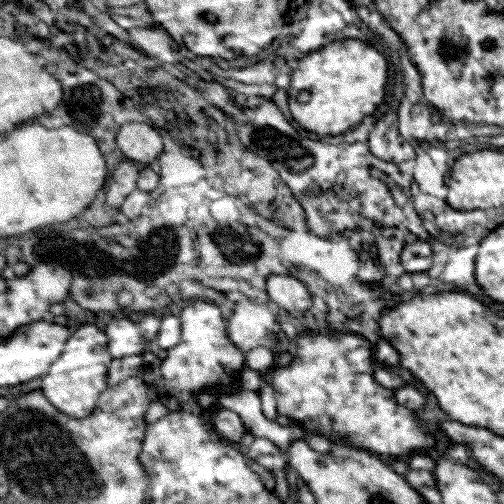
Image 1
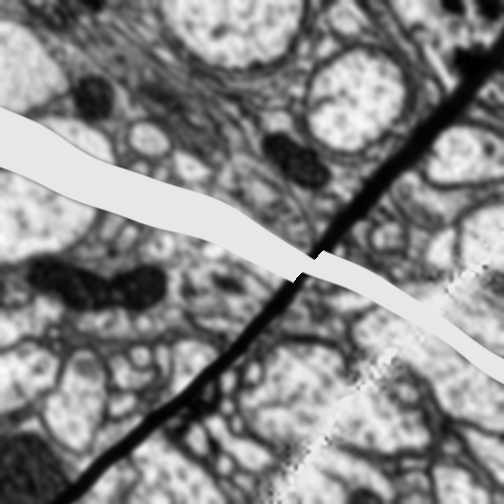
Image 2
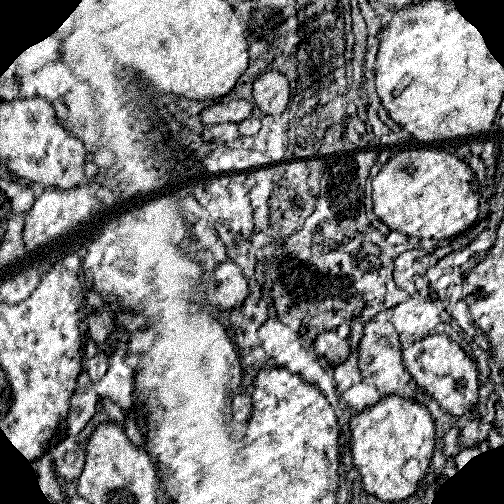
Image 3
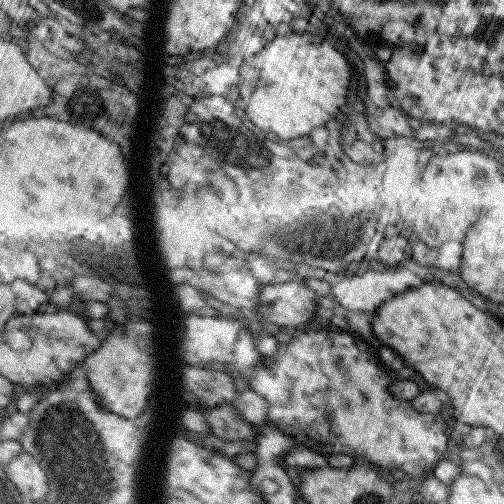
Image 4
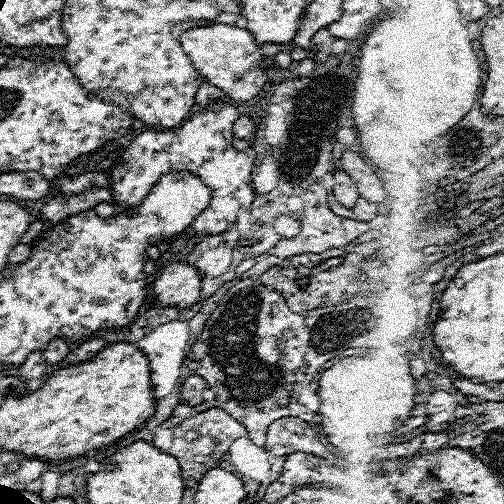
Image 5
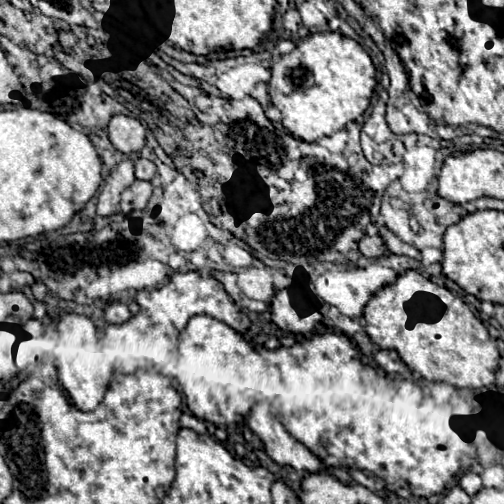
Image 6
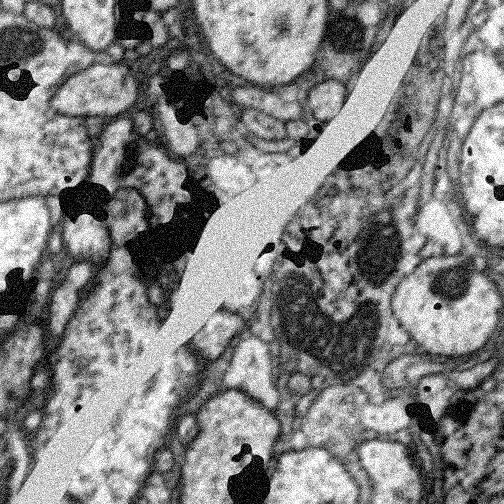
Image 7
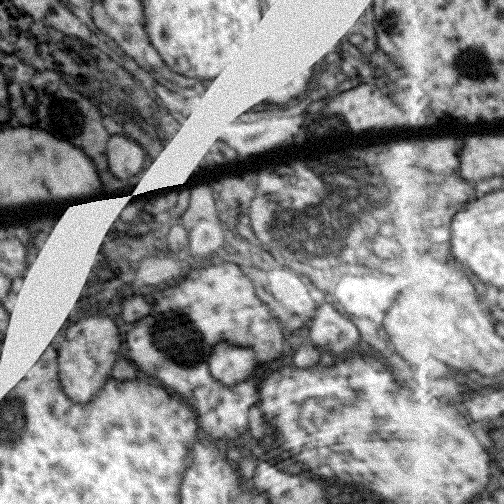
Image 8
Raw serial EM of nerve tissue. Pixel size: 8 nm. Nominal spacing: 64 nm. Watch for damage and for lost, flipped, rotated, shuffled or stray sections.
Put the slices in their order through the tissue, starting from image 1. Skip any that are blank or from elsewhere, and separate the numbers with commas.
1, 2, 3, 4, 5, 6, 7, 8

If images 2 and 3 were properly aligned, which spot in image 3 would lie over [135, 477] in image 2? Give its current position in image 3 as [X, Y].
[27, 298]

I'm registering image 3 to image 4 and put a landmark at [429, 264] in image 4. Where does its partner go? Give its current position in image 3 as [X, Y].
[341, 379]

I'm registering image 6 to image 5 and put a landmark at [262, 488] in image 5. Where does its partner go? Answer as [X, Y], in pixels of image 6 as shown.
[439, 144]

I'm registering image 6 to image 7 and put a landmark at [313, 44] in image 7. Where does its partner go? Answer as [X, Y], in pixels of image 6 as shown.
[70, 130]

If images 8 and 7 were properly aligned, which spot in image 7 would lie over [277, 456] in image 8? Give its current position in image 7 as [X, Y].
[59, 303]

